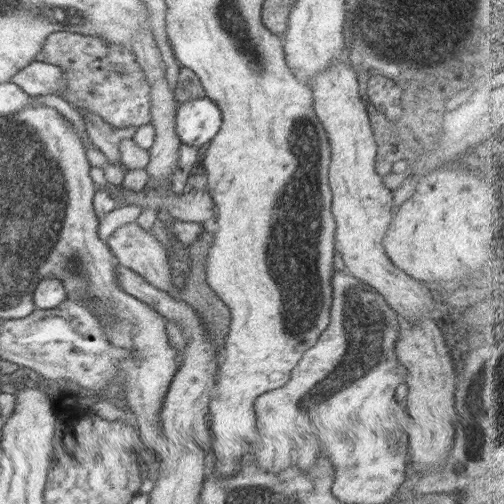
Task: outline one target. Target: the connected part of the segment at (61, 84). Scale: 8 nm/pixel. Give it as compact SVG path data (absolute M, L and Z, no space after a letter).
M33 61L19 70L11 80L30 96L61 96L67 90L67 78L63 70L50 63Z

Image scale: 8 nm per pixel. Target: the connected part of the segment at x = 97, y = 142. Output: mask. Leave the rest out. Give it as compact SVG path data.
M81 114L85 122L85 129L92 144L102 151L110 160L119 160L118 145L122 138L126 138L126 130L115 130L115 127L107 123L96 114Z

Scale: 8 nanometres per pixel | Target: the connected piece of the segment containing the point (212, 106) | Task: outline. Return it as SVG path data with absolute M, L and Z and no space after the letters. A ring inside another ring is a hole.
M207 96L183 102L175 119L181 142L201 150L217 135L222 124L218 104Z

